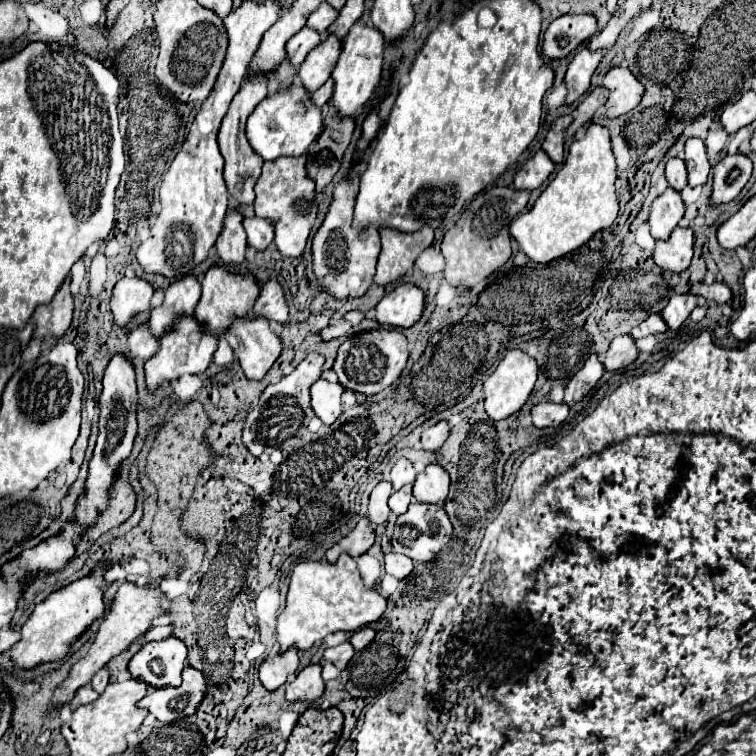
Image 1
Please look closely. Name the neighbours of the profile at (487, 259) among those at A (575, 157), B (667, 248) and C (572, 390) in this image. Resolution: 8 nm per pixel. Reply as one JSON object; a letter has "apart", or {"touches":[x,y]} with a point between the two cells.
{"A":{"touches":[511,221]},"B":"apart","C":"apart"}

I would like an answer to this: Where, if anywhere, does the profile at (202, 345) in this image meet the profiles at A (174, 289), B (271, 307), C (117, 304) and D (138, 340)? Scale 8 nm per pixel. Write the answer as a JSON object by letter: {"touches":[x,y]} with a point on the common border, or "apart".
{"A":{"touches":[173,319]},"B":"apart","C":"apart","D":{"touches":[155,351]}}

